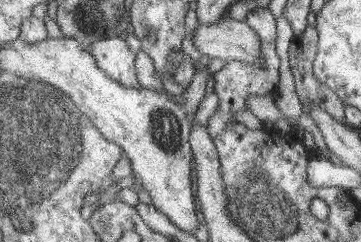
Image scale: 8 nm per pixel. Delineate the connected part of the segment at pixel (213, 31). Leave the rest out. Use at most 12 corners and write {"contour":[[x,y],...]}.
{"contour":[[243,20],[198,21],[192,43],[225,63],[263,64],[261,37]]}

